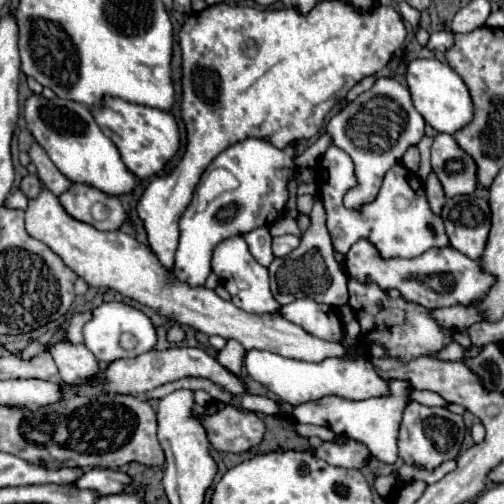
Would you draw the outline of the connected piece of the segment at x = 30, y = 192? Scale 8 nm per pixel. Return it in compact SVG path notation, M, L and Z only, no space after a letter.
M25 176L23 178L23 182L21 182L21 190L23 190L23 194L27 196L27 198L35 198L39 192L41 192L41 182L39 182L39 178L37 176Z

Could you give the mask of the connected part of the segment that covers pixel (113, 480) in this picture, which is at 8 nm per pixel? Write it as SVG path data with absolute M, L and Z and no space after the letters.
M91 468L85 470L83 476L75 480L75 486L79 490L93 490L99 496L107 494L117 494L129 484L129 476L119 472L119 470L109 470L109 468Z

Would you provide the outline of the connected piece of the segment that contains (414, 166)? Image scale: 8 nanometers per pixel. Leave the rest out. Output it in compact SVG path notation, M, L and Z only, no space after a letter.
M411 146L411 148L405 152L403 164L405 164L405 168L409 168L411 172L417 172L417 170L419 170L419 148L417 148L417 146Z

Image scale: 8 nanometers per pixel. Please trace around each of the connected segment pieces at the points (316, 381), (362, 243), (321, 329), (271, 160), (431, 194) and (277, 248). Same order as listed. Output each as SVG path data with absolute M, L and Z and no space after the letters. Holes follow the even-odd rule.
M249 350L245 356L245 368L253 380L263 384L269 392L277 394L281 400L289 404L305 404L311 400L321 400L325 396L339 396L345 400L367 400L367 398L389 396L389 384L375 374L373 366L367 360L369 360L367 356L357 354L355 360L329 358L323 360L321 364L313 364L285 358L265 350Z
M359 240L349 250L349 256L345 256L345 272L351 280L373 282L383 292L389 292L395 288L401 292L401 296L407 302L415 302L425 308L441 308L441 306L453 306L453 304L467 306L479 300L481 296L485 296L485 292L493 284L493 276L485 274L475 260L467 258L465 254L457 252L451 246L431 248L425 254L411 260L407 258L385 260L381 258L377 248L369 240Z
M295 300L287 306L281 306L279 314L321 340L343 340L341 318L337 310L329 308L327 304L317 304L313 300Z
M249 138L227 148L209 164L207 174L215 168L225 168L233 172L233 176L239 180L239 186L209 202L209 206L203 212L197 210L195 200L183 212L179 220L181 238L179 238L179 248L175 254L175 268L173 268L173 274L179 282L185 282L189 286L205 286L205 280L211 274L211 252L223 238L245 234L259 226L269 226L279 216L283 216L283 208L287 200L285 184L289 176L293 176L295 172L293 156L295 156L293 146L279 150L265 140ZM287 150L289 150L289 158L287 158Z
M431 174L425 182L425 194L427 194L427 200L429 200L429 206L431 206L431 212L437 216L443 208L443 200L445 200L445 194L441 192L441 184L439 180Z
M285 234L285 236L273 238L274 256L287 256L293 250L293 244L299 244L299 242L301 242L301 238L293 236L293 234Z

